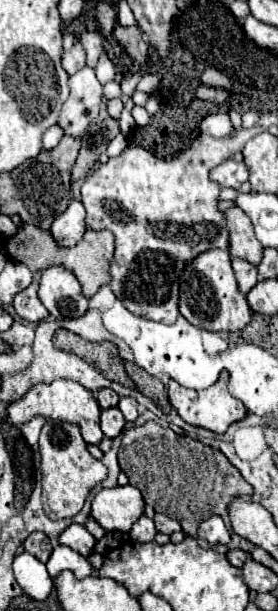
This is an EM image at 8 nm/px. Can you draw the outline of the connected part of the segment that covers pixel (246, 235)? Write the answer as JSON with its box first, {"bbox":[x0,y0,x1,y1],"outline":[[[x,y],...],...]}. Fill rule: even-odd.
{"bbox":[224,205,262,265],"outline":[[[234,205],[224,211],[224,219],[230,233],[230,255],[234,259],[238,257],[252,265],[258,265],[258,261],[262,259],[262,245],[254,235],[250,217],[246,217],[246,213],[238,205]]]}

